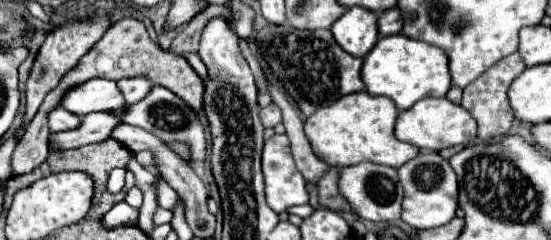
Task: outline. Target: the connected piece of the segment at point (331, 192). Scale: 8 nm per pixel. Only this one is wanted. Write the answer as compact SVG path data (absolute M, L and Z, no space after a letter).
M331 167L331 171L319 179L317 183L317 189L319 189L319 201L323 207L329 207L329 209L349 209L349 205L341 199L339 191L337 191L337 167Z

